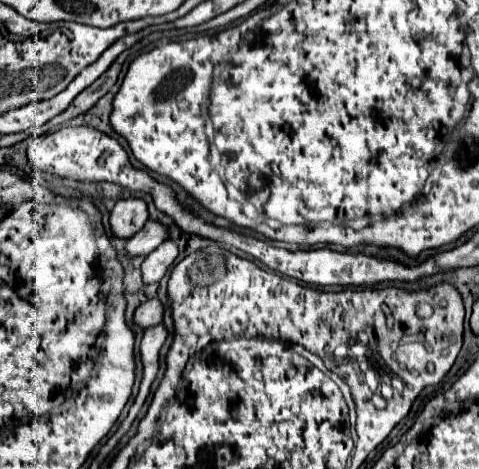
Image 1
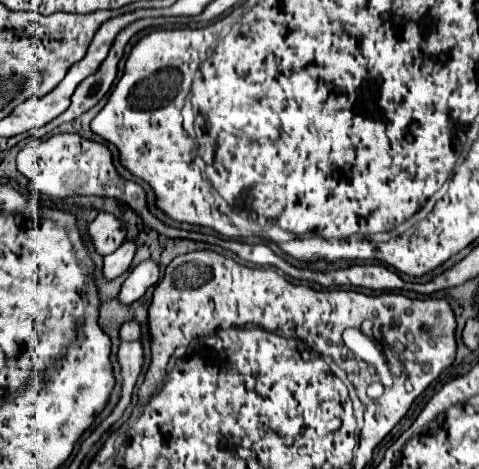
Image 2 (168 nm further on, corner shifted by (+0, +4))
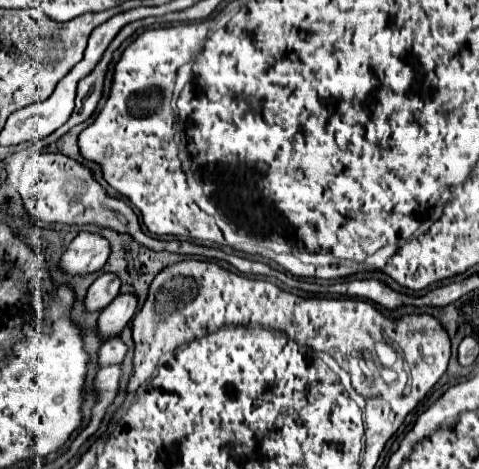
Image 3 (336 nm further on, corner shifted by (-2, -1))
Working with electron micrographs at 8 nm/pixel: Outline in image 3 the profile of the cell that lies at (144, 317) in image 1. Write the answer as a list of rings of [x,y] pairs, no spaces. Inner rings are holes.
[[[120,336],[116,338],[110,338],[102,344],[100,348],[100,356],[98,356],[98,362],[100,366],[106,366],[106,364],[116,364],[116,362],[122,362],[124,356],[128,352],[128,346],[122,342]]]

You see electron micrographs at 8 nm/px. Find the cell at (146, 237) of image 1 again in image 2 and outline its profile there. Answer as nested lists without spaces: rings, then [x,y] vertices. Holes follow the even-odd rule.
[[[126,241],[112,255],[104,257],[104,269],[102,269],[104,279],[120,277],[122,273],[128,271],[130,263],[132,263],[132,245],[128,245],[128,241]]]

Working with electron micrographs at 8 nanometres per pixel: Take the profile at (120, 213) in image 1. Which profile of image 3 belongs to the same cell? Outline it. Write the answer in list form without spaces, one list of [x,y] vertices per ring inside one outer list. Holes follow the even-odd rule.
[[[80,232],[62,256],[60,268],[68,274],[90,274],[102,270],[110,256],[110,242],[96,232]]]

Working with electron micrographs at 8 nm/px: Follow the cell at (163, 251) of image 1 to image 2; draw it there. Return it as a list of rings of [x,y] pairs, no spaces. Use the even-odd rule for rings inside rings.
[[[144,261],[144,265],[138,265],[132,269],[128,279],[122,283],[122,289],[118,293],[118,301],[122,305],[132,305],[138,301],[148,287],[158,283],[158,269],[152,265],[152,261]]]

